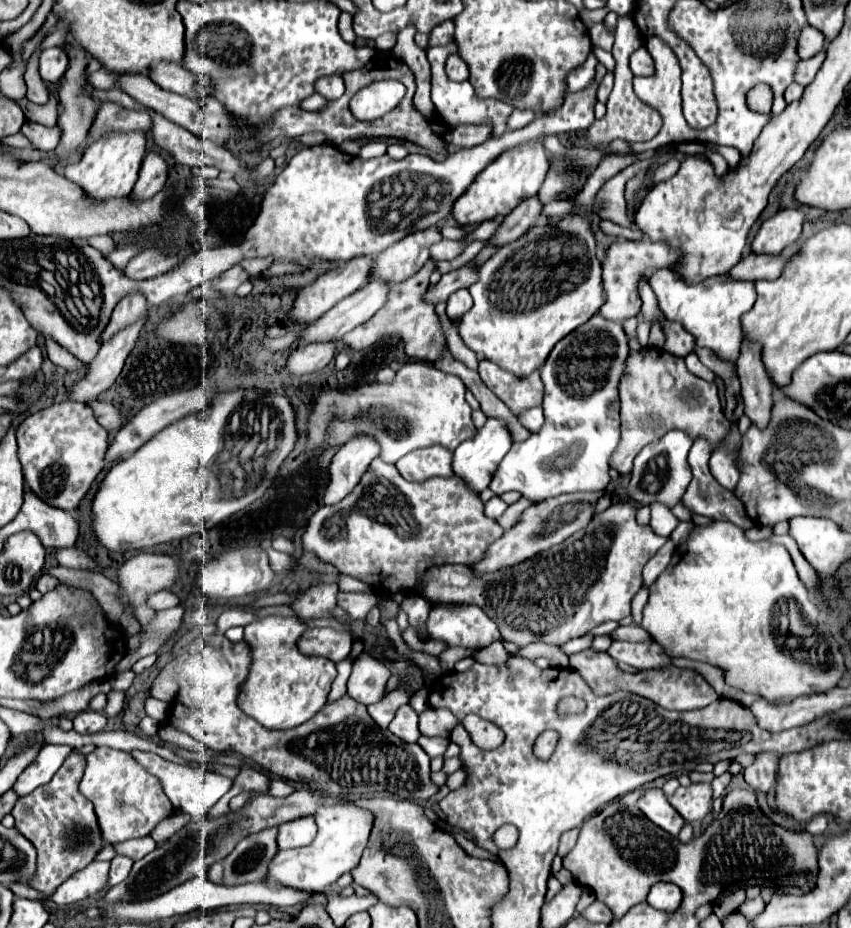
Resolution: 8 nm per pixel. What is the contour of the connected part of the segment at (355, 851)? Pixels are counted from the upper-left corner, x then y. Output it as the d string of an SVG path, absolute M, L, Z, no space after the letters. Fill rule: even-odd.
M342 801L334 805L320 805L314 817L318 823L318 833L314 841L308 847L278 851L276 857L270 861L270 885L286 885L310 893L324 893L326 889L330 889L332 883L336 883L340 875L352 871L358 865L372 831L374 815L368 809L362 809L350 801Z

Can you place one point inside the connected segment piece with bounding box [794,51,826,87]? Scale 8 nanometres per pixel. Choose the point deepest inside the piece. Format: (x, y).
(806, 71)

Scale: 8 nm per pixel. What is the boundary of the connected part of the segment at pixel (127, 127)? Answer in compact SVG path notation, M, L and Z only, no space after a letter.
M102 103L94 127L90 127L86 147L98 139L98 135L106 135L106 131L150 131L150 125L152 121L146 111L126 111L116 103Z

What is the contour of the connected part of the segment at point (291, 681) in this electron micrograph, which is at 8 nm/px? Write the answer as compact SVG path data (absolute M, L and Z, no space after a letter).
M268 615L244 627L244 641L252 649L252 665L238 693L238 707L268 729L292 729L312 719L324 707L336 679L336 663L298 651L296 641L302 631L306 631L306 625L298 617L284 619L280 615Z

